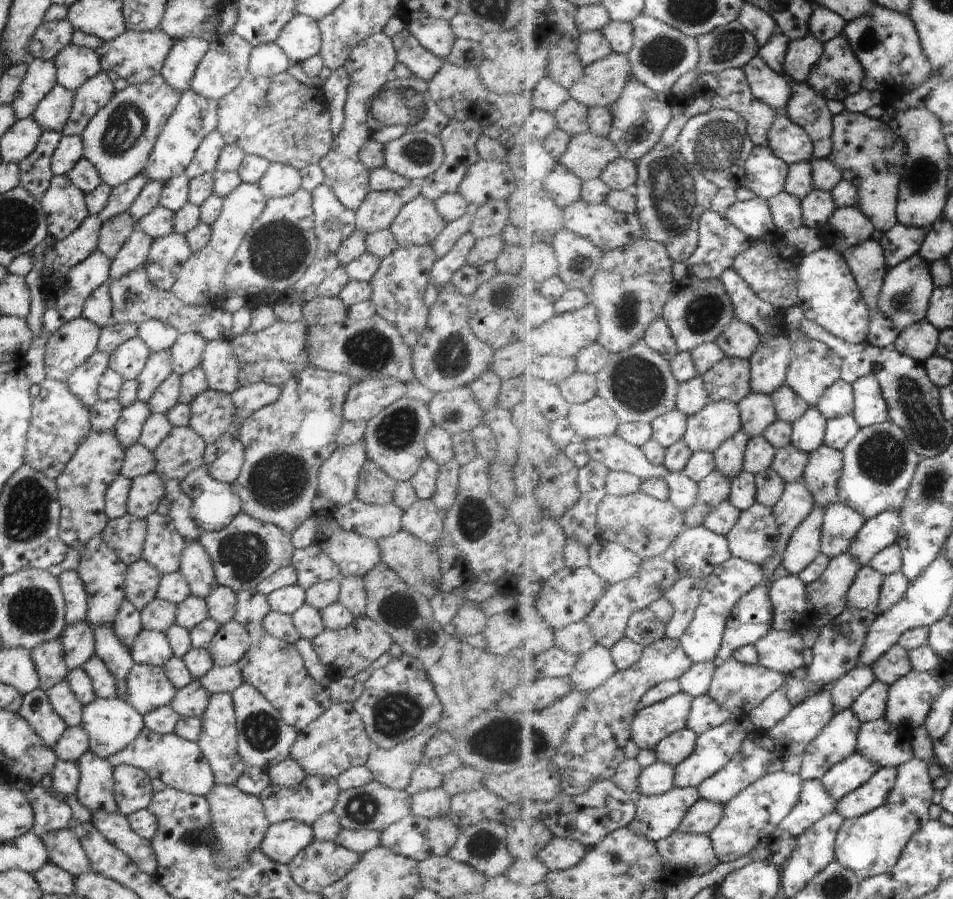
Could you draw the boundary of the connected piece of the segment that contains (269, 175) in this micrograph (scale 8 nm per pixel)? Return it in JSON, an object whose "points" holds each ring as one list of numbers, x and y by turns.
{"points":[[270,163,259,185,267,199,290,196,301,189,301,176,288,164]]}

